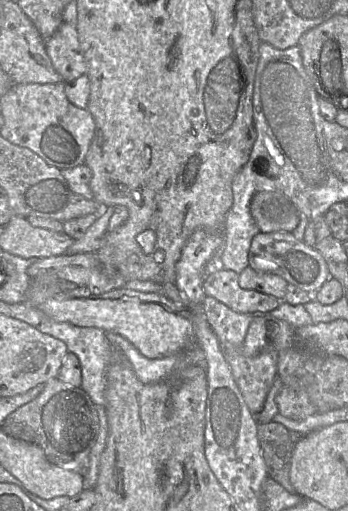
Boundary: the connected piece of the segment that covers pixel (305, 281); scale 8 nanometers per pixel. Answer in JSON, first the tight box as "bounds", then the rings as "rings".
{"bounds":[248,232,330,294],"rings":[[[290,232],[257,233],[251,242],[248,254],[249,266],[260,273],[275,274],[288,284],[314,294],[330,278],[323,256],[304,241],[297,240]]]}

